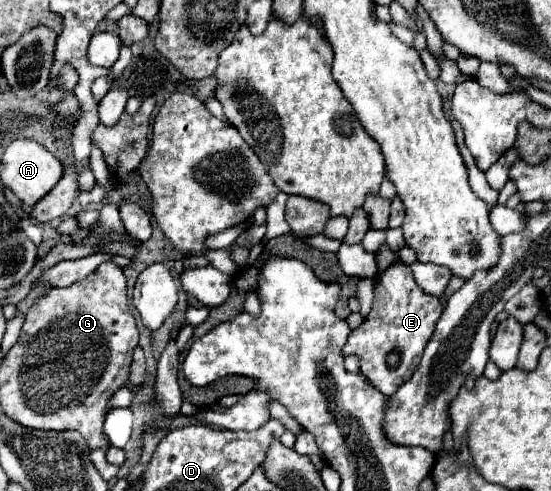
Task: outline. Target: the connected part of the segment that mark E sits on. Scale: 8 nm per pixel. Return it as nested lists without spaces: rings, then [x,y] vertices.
[[[395,261],[395,265],[387,267],[379,279],[375,283],[371,313],[357,329],[349,333],[347,345],[343,345],[343,355],[347,357],[355,353],[361,361],[361,373],[369,379],[369,383],[381,393],[393,395],[417,369],[419,357],[423,355],[423,345],[427,345],[431,339],[435,321],[439,321],[443,307],[439,297],[425,293],[415,283],[411,267],[403,265],[403,261]]]

